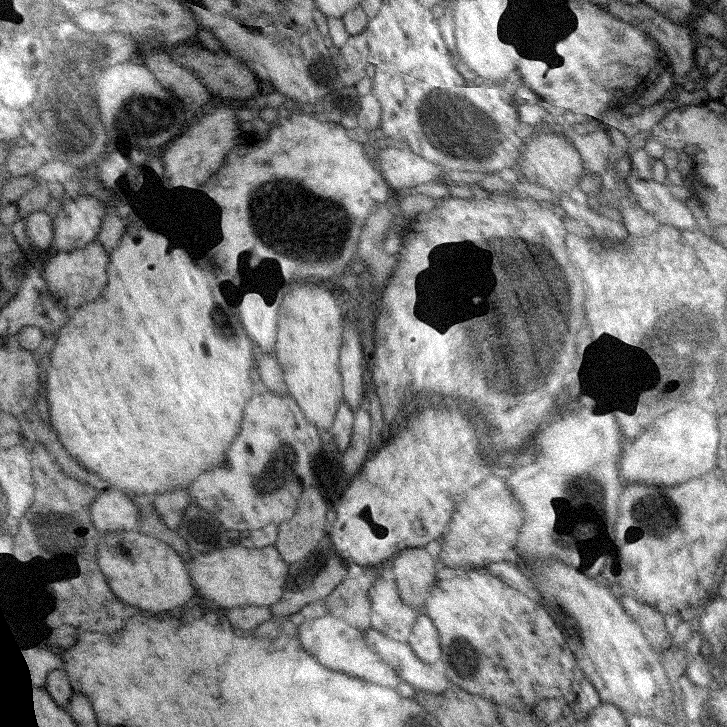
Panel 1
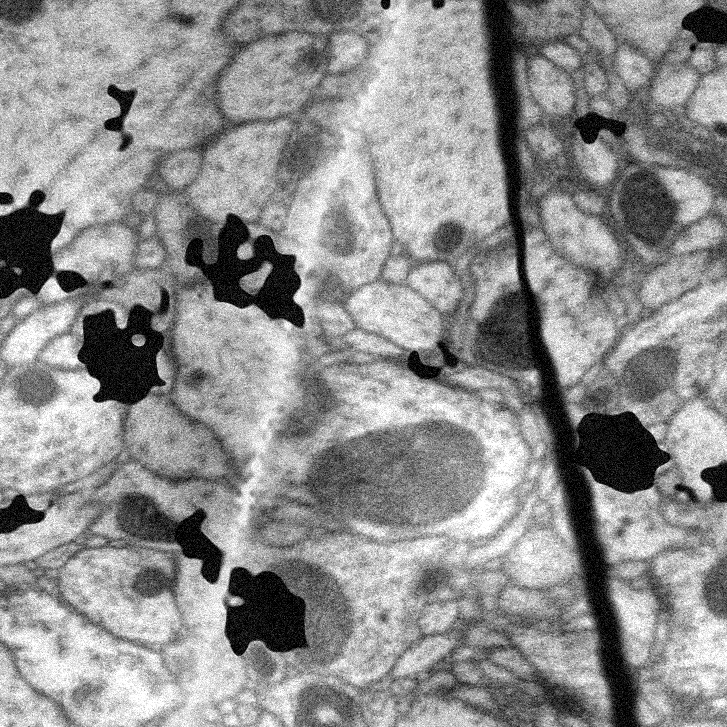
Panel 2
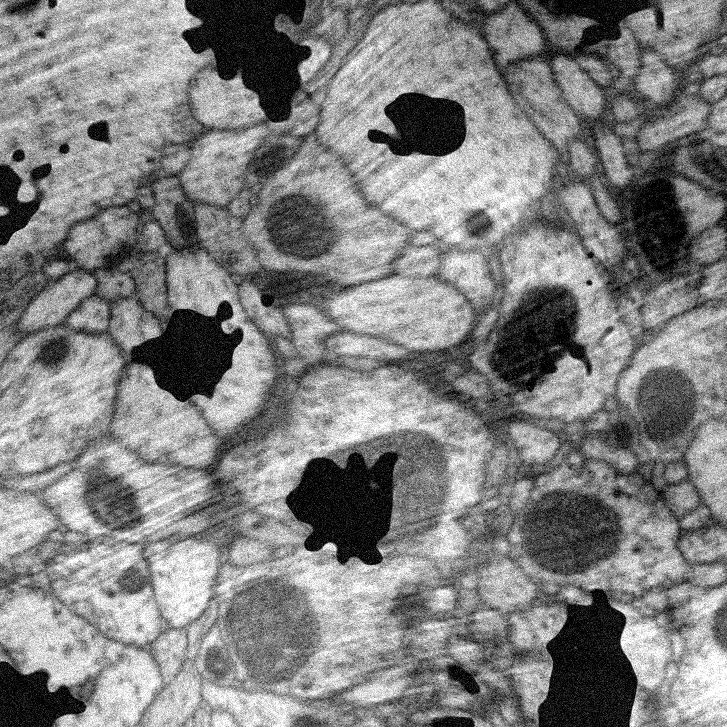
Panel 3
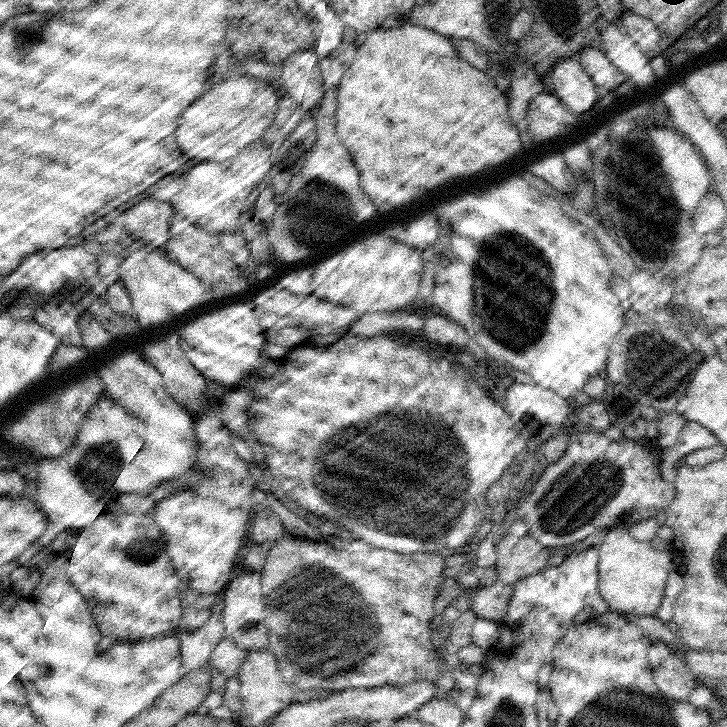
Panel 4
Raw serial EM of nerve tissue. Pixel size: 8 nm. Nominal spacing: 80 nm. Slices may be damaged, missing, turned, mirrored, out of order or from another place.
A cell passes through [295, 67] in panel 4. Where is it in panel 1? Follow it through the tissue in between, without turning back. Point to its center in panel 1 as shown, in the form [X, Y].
[113, 511]

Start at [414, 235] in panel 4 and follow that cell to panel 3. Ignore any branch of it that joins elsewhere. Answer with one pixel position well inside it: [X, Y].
[473, 272]

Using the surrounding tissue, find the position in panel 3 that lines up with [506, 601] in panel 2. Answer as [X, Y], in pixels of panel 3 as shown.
[493, 624]

